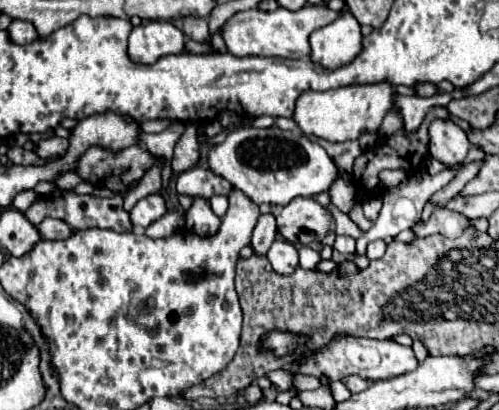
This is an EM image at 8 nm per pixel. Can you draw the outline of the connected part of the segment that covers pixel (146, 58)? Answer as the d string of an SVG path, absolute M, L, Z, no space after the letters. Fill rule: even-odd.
M145 21L139 27L133 27L129 35L129 59L151 65L161 57L181 53L183 45L185 35L173 23Z

